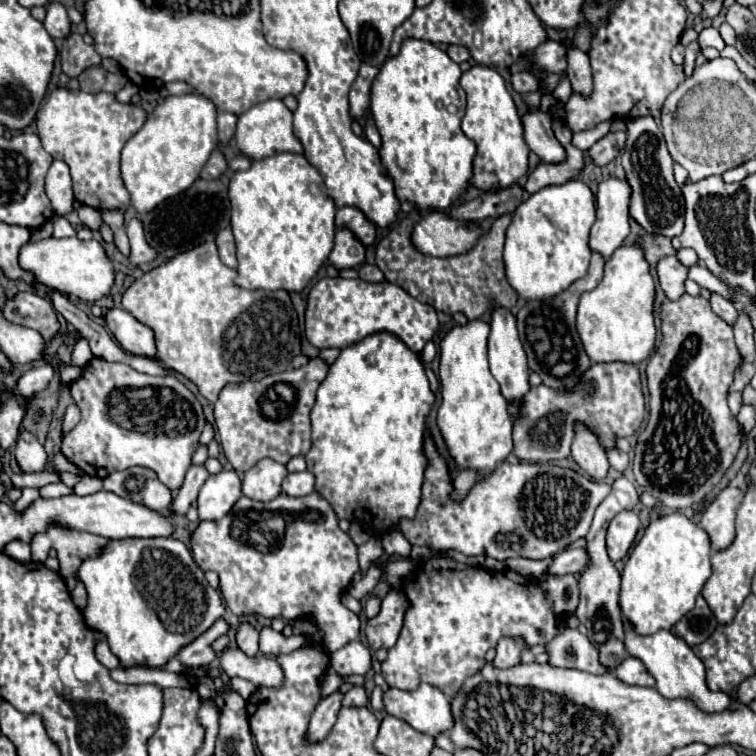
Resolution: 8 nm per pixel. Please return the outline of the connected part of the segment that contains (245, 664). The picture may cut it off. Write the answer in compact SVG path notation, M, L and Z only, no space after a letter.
M227 647L221 653L221 669L229 677L241 677L255 687L281 687L283 671L275 657L247 657L239 647Z

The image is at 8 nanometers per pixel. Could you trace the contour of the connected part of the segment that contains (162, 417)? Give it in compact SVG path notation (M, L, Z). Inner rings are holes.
M91 359L83 375L69 385L75 403L81 409L79 425L63 437L61 453L93 477L107 477L113 471L123 471L133 465L149 467L157 473L161 483L169 489L183 485L185 473L191 467L191 457L199 445L199 435L205 425L205 415L197 397L177 377L151 377L137 373L125 363L109 363L105 359Z

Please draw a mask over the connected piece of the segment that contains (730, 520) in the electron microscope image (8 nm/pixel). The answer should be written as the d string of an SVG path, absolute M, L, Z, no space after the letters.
M725 487L719 497L705 509L701 517L701 527L711 537L711 549L723 551L735 539L735 513L743 501L743 491L739 487Z

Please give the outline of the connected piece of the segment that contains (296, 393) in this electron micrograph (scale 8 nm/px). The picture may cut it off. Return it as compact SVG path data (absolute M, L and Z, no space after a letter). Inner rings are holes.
M319 357L309 359L307 365L299 369L289 369L279 375L265 377L263 381L247 381L225 385L215 403L215 425L221 437L223 453L235 471L245 473L259 459L275 459L277 463L287 463L295 455L305 455L311 449L311 421L309 411L315 405L315 391L329 371ZM285 383L293 399L285 401L281 395L273 393L275 385ZM261 445L261 451L259 451Z

